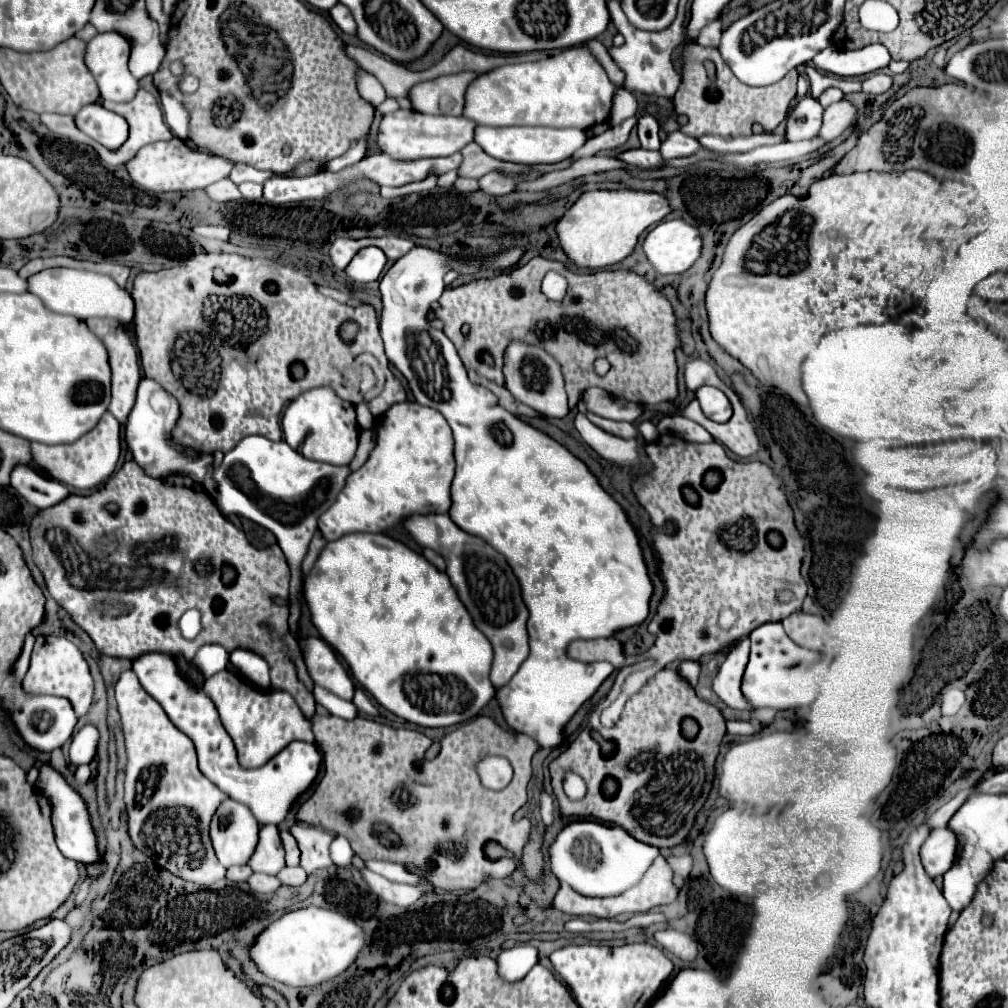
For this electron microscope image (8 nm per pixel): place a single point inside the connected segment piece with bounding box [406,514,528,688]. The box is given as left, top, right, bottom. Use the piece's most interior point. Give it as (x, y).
(494, 602)

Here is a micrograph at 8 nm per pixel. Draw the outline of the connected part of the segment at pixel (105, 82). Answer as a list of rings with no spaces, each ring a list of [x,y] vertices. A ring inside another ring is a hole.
[[[116,32],[98,34],[88,42],[84,60],[86,60],[88,70],[94,74],[96,82],[98,82],[98,88],[100,88],[100,96],[104,100],[130,102],[136,96],[138,80],[128,70],[128,56],[130,56],[130,44],[128,44],[128,40],[124,36],[120,36]]]

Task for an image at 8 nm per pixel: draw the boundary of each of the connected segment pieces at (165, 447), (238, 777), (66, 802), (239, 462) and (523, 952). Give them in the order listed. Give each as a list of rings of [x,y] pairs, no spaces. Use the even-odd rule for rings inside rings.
[[[142,378],[140,386],[138,386],[138,398],[136,398],[136,404],[130,412],[130,420],[126,426],[128,448],[132,450],[134,460],[140,464],[140,468],[152,478],[166,478],[172,474],[182,474],[182,476],[188,476],[196,482],[202,482],[206,468],[212,466],[214,458],[186,452],[184,448],[178,448],[170,440],[170,430],[174,428],[176,418],[178,418],[178,402],[174,400],[174,396],[170,396],[154,380]]]
[[[144,654],[132,662],[132,670],[136,672],[142,688],[160,702],[174,726],[196,742],[200,772],[230,798],[250,806],[260,824],[282,822],[296,796],[302,794],[318,776],[322,754],[316,744],[308,742],[290,742],[262,768],[242,768],[236,758],[236,748],[230,746],[230,736],[224,730],[212,700],[206,696],[203,687],[191,685],[178,674],[174,658],[166,654]]]
[[[50,764],[40,768],[40,780],[44,780],[46,788],[44,788],[44,796],[50,800],[52,806],[52,824],[54,824],[54,834],[56,834],[56,844],[60,848],[60,852],[80,864],[92,864],[100,860],[100,854],[96,850],[96,838],[94,838],[94,830],[90,826],[88,820],[88,810],[84,806],[84,800],[80,798],[80,794],[76,790],[72,790],[72,786],[62,778],[62,774],[58,774]]]
[[[246,436],[234,450],[224,454],[222,466],[214,468],[214,480],[218,482],[218,508],[224,514],[244,516],[270,530],[290,564],[290,596],[294,600],[290,610],[292,632],[296,632],[296,622],[300,616],[300,606],[296,602],[296,594],[300,594],[302,588],[300,562],[308,550],[312,534],[316,532],[318,516],[332,506],[350,472],[350,466],[310,462],[308,458],[292,450],[284,440],[272,442],[264,436]]]
[[[530,944],[514,946],[510,950],[502,950],[496,962],[498,962],[498,974],[502,976],[502,980],[516,982],[516,980],[522,980],[538,962],[538,950]],[[534,954],[536,954],[536,960],[534,960]]]

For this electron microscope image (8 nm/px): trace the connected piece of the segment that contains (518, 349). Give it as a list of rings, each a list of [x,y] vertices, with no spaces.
[[[512,342],[504,354],[504,378],[506,384],[510,384],[510,394],[520,404],[534,408],[546,418],[564,418],[568,414],[568,400],[560,366],[542,348],[524,342]]]

